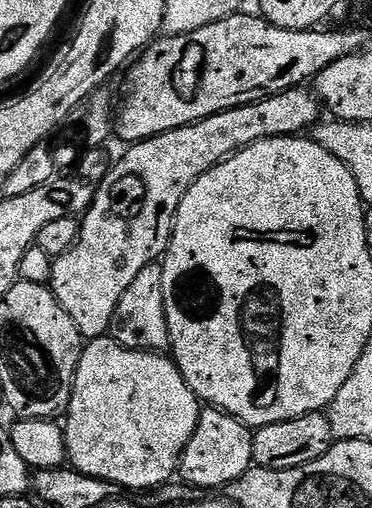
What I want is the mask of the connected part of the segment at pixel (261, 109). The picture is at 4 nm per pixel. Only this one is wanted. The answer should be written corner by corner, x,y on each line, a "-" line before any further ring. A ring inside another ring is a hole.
306,86
291,87
288,91
270,95
268,99
241,105
237,109
199,119
181,129
169,129
169,133
161,133
157,137
130,144
126,148
127,152
120,157
119,164
116,167
114,164
99,182
95,200
82,216
79,240
65,253
54,256
53,259
50,289
57,297
61,309
69,313
69,321
77,325
84,340
101,339
110,332
117,305
121,297
125,297
125,289
133,285
137,273
141,273
145,265
162,260
167,254
171,246
177,209
185,193
189,193
189,189
202,175
257,141
306,132
320,122
319,111
321,112
321,103
314,90

